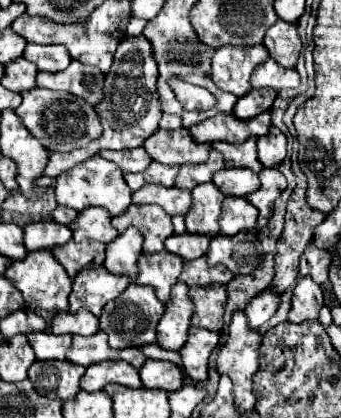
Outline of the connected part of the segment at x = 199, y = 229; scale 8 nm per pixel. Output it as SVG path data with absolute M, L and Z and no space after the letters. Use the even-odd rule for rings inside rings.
M203 183L195 187L191 195L193 195L193 205L185 215L187 231L195 235L207 235L207 237L219 235L217 219L225 195L213 183Z

